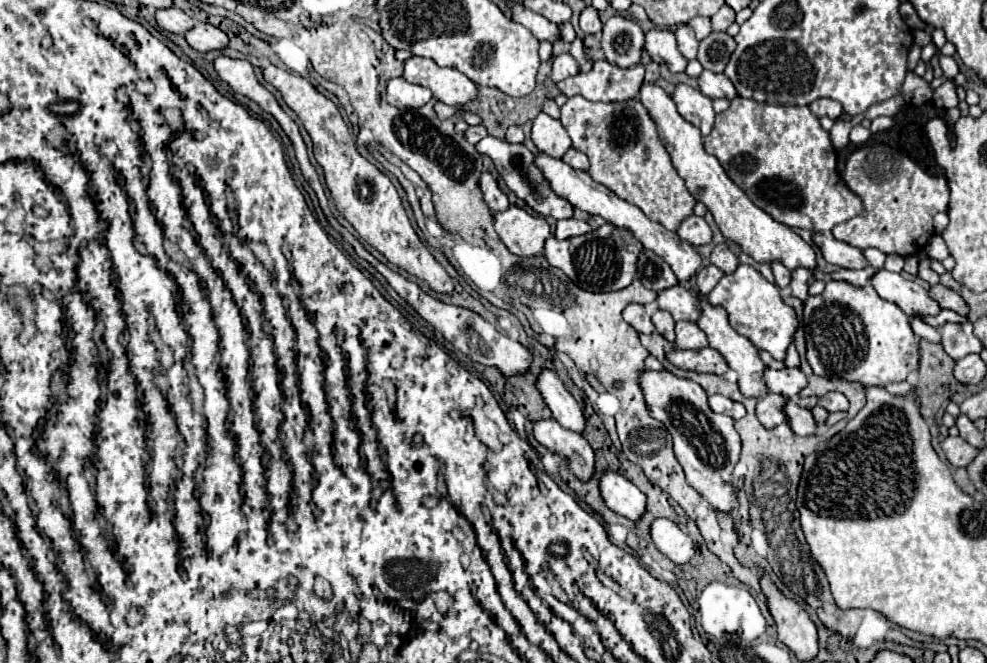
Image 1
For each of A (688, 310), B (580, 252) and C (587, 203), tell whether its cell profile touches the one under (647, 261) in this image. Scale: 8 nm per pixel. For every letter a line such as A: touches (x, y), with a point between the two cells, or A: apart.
A: touches (668, 287)
B: touches (637, 263)
C: touches (664, 261)

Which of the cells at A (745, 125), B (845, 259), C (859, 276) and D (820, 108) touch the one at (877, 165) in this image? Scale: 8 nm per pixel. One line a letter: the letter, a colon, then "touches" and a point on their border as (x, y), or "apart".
A: touches (852, 193)
B: touches (846, 242)
C: apart
D: apart

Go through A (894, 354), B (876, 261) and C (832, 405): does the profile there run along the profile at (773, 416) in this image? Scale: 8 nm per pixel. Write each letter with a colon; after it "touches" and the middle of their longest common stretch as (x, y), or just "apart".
A: apart
B: apart
C: apart

